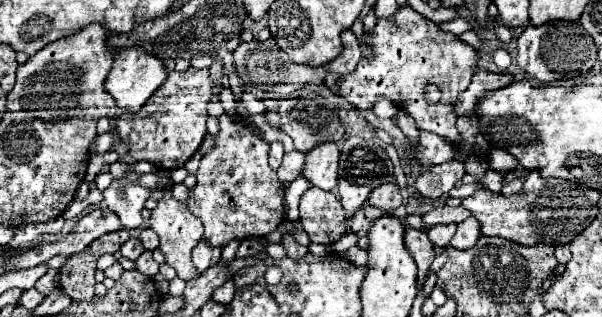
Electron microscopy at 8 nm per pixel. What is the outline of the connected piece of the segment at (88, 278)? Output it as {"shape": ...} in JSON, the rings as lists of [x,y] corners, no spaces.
{"shape":[[[117,230],[91,242],[83,252],[73,254],[59,268],[59,288],[73,300],[91,300],[95,296],[95,264],[103,254],[119,252],[121,244],[131,238],[131,232]]]}

